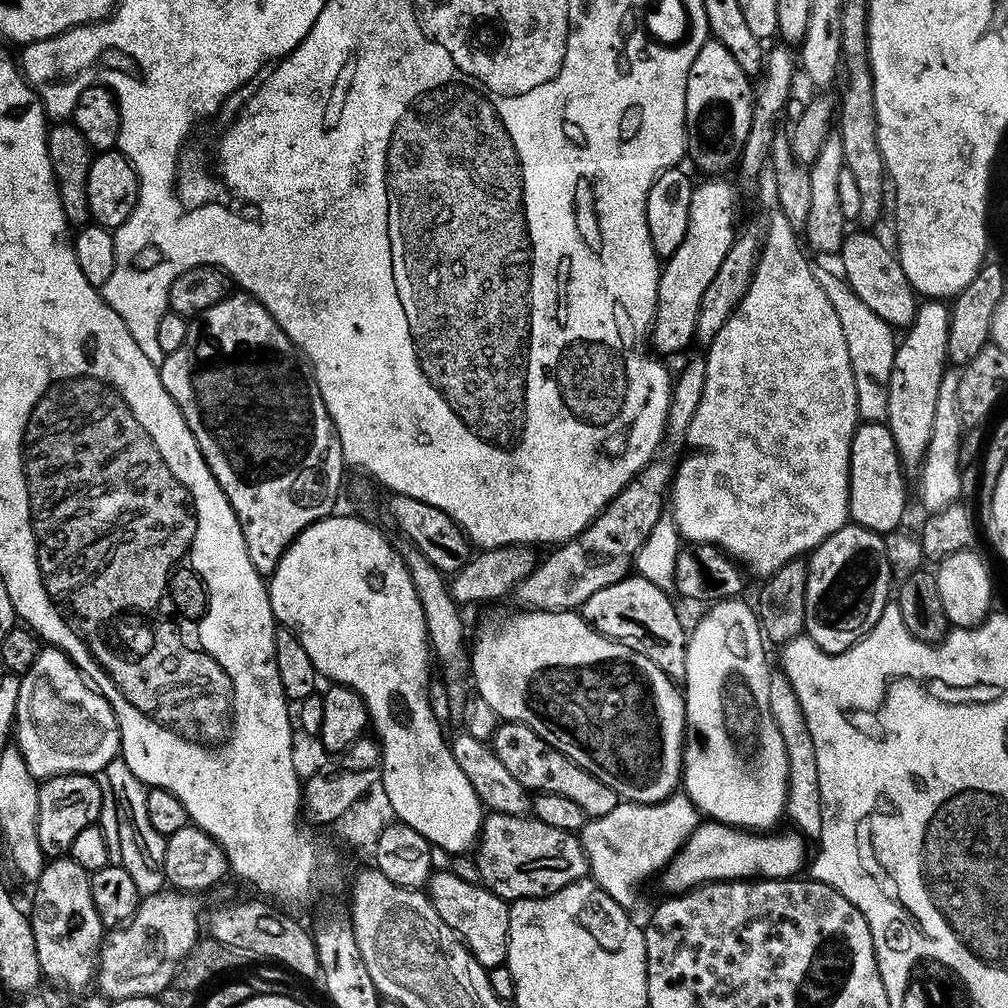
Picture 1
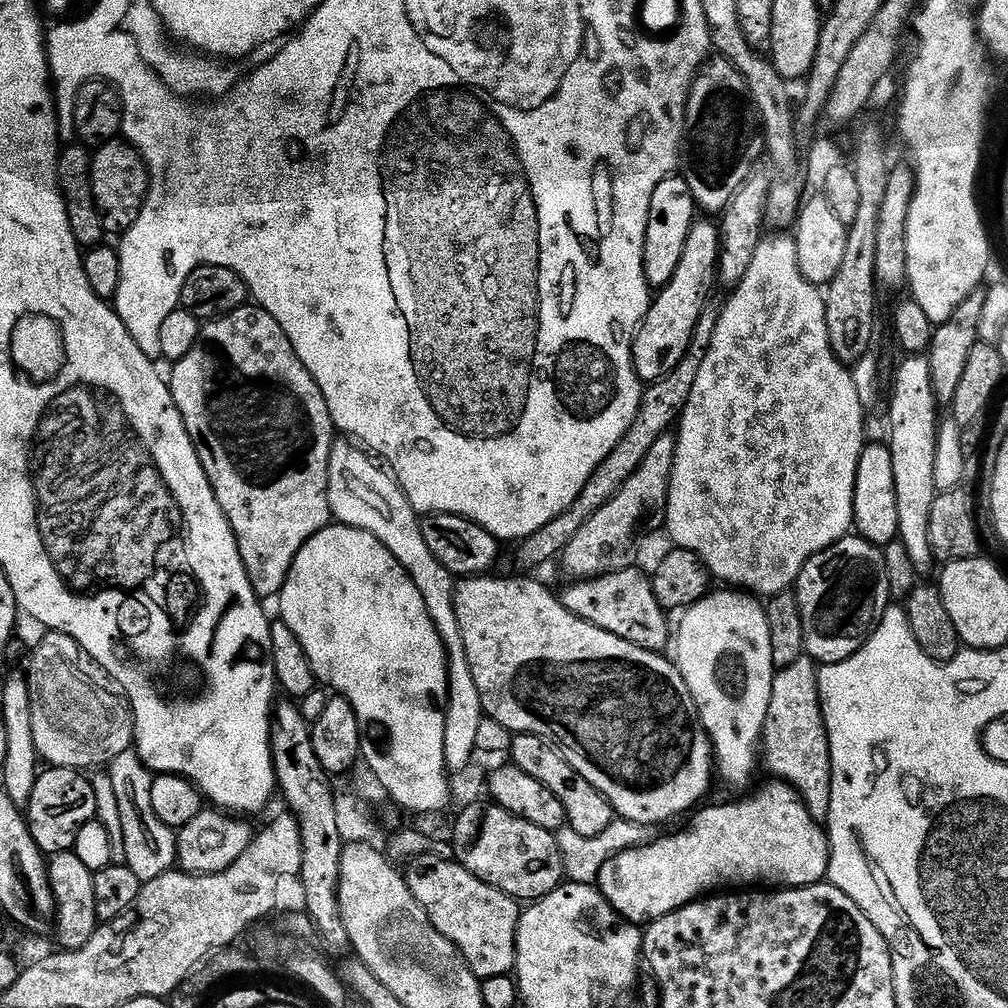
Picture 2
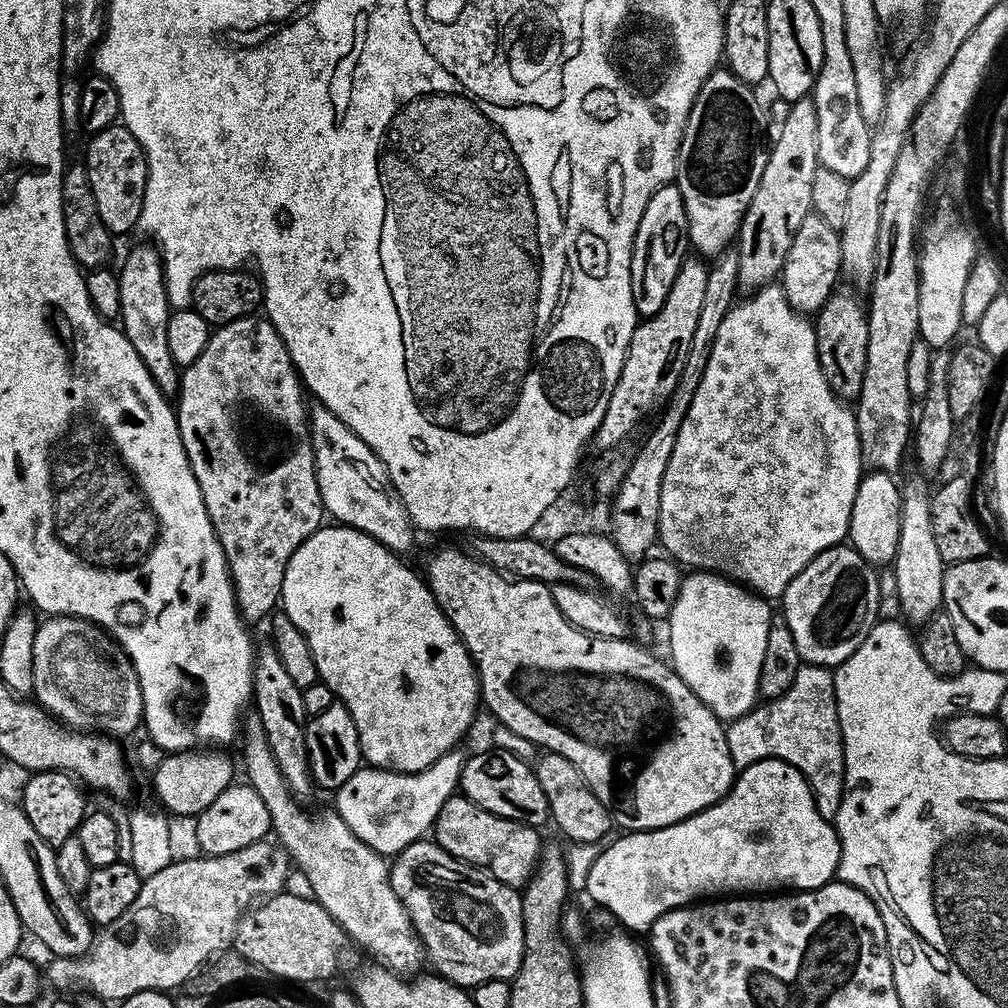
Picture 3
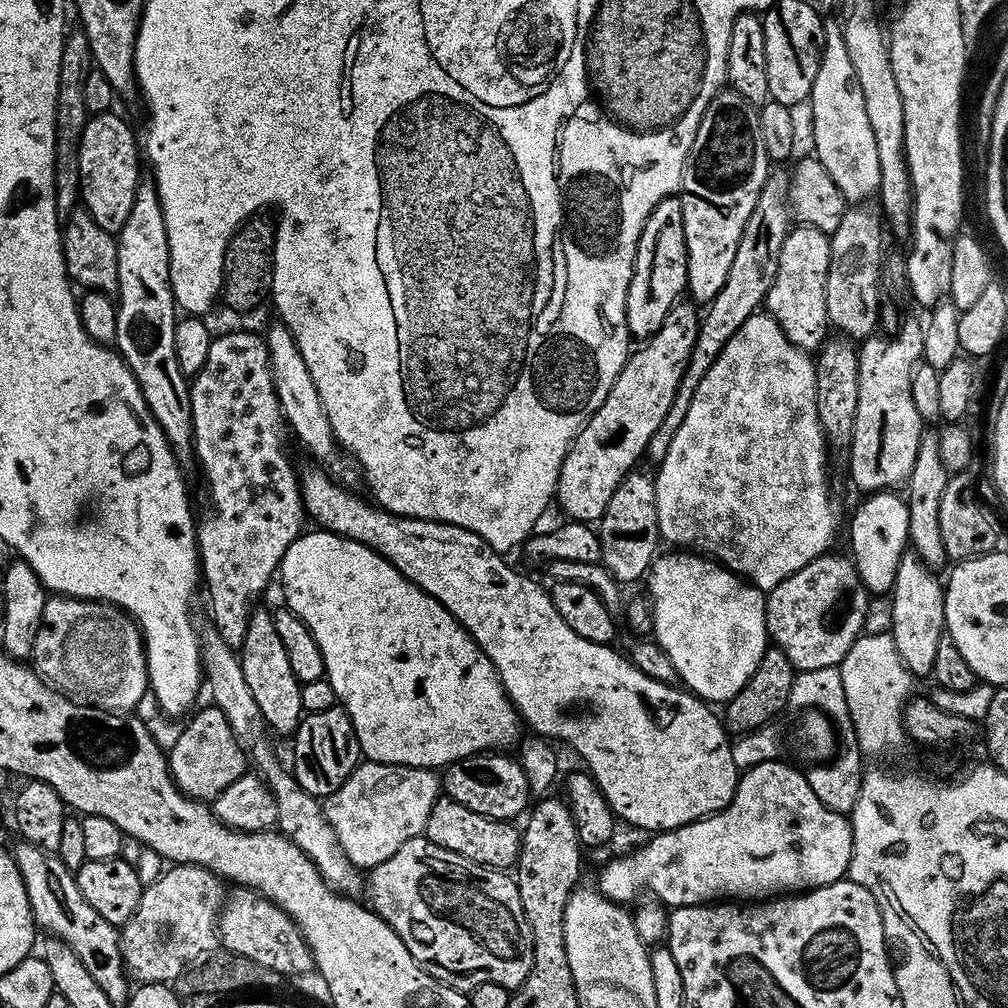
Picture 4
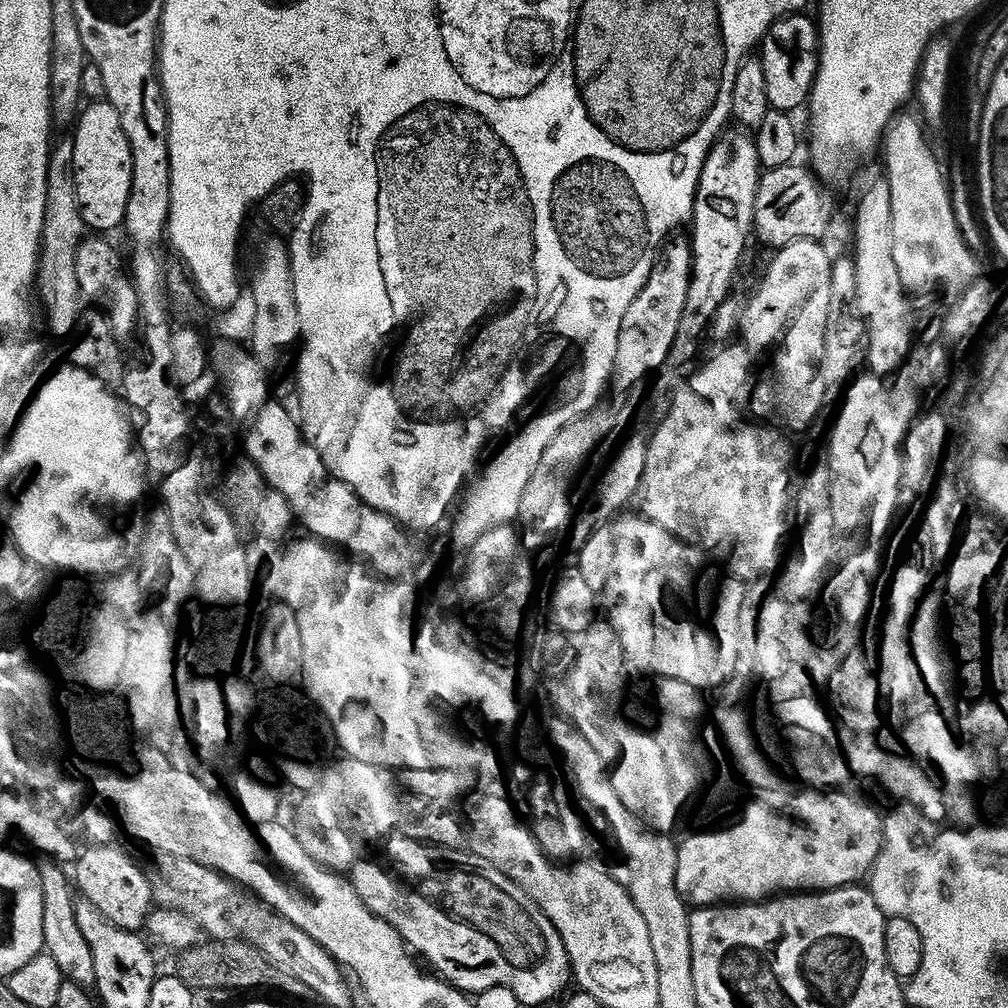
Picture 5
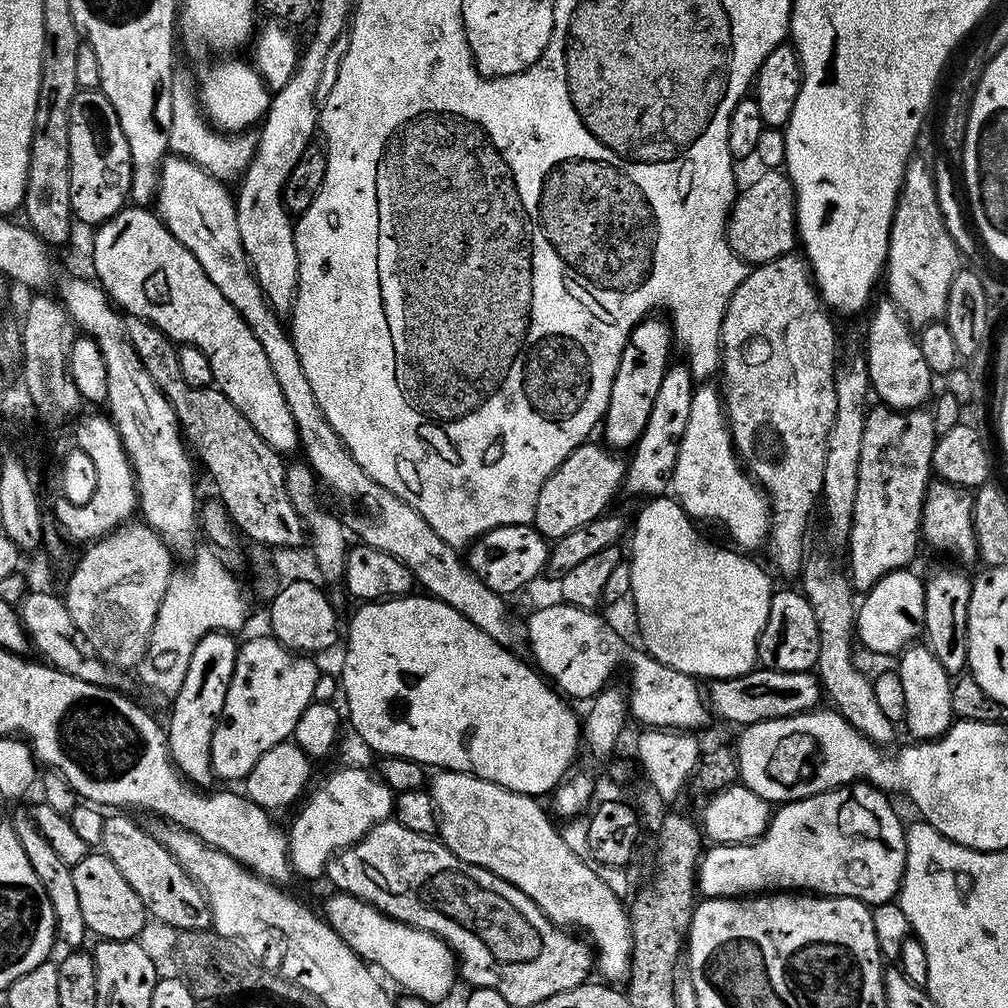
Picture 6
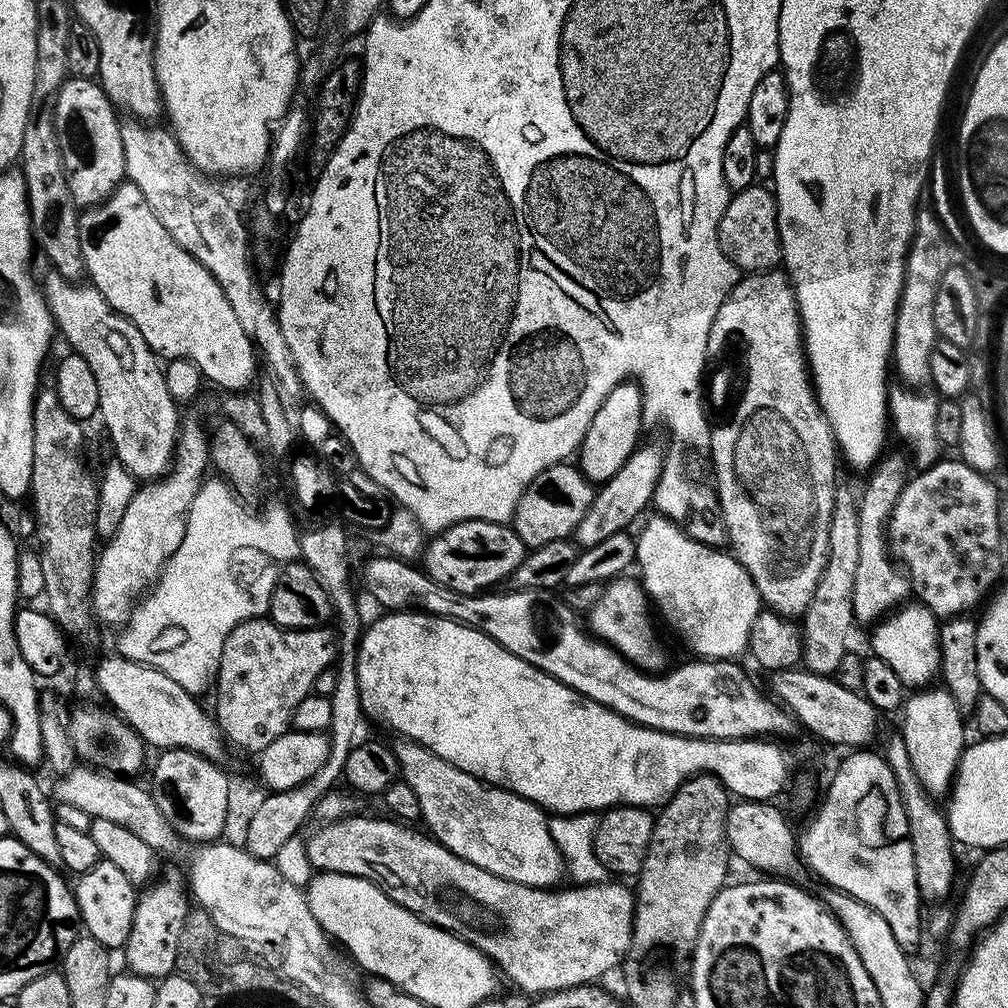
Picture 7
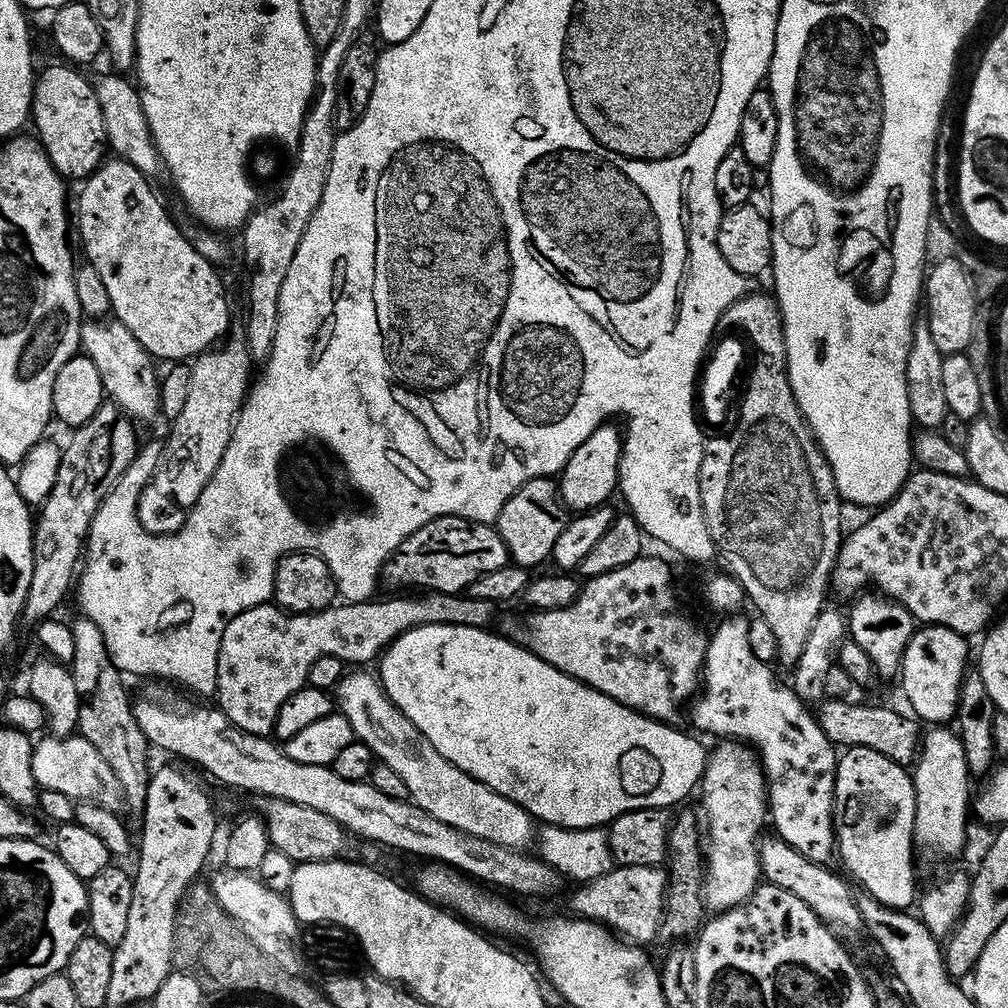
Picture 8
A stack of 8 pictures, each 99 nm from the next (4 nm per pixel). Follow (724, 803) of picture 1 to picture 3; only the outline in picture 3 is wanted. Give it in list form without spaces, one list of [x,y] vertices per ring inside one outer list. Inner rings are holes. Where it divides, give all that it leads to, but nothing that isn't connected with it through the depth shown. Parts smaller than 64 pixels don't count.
[[[692,570],[681,579],[680,588],[676,592],[676,601],[670,610],[670,614],[666,618],[666,625],[668,624],[668,648],[672,651],[672,660],[670,659],[670,664],[674,671],[682,678],[682,682],[686,682],[686,686],[690,686],[692,693],[694,693],[694,695],[696,695],[722,722],[734,721],[747,715],[748,712],[757,707],[758,697],[760,696],[762,654],[766,654],[766,630],[770,626],[774,615],[773,609],[768,609],[768,604],[769,601],[767,599],[761,598],[755,591],[741,586],[737,581],[730,580],[723,574],[706,572],[703,570]]]

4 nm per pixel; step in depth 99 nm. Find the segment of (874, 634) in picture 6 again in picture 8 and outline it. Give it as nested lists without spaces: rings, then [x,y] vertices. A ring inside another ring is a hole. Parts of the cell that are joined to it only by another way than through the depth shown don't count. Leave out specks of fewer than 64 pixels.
[[[925,624],[917,627],[902,654],[898,673],[900,688],[912,696],[912,708],[921,721],[929,720],[932,726],[944,726],[956,715],[960,702],[960,687],[968,664],[969,641],[960,633],[941,624]]]

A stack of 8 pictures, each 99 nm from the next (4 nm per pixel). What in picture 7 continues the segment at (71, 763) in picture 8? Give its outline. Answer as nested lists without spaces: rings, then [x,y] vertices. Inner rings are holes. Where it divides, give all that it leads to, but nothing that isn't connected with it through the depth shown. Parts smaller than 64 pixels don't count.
[[[77,766],[63,773],[57,780],[60,781],[56,784],[55,799],[59,803],[78,806],[78,810],[86,810],[86,814],[90,814],[93,820],[106,818],[109,822],[118,822],[118,826],[126,826],[130,834],[142,838],[146,846],[150,846],[153,852],[162,856],[174,856],[182,847],[180,836],[174,826],[166,822],[162,810],[158,810],[151,791],[147,787],[139,788],[135,779],[97,770],[91,766]]]

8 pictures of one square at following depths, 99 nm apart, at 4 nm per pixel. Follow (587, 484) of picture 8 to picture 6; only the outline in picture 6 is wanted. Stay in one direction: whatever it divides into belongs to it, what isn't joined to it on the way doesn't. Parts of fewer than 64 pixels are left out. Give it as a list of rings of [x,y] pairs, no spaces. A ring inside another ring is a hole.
[[[645,318],[633,326],[620,355],[614,382],[610,386],[610,402],[606,406],[602,421],[602,440],[612,450],[631,449],[642,430],[646,430],[650,410],[654,410],[654,398],[658,398],[664,371],[670,363],[668,354],[672,350],[672,332],[666,321],[652,319],[656,318]]]

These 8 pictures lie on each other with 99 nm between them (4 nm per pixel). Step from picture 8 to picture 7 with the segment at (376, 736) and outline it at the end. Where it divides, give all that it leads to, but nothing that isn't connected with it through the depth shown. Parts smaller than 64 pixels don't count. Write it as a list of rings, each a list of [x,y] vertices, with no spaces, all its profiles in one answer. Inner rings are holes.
[[[400,738],[397,741],[392,744],[392,753],[398,758],[400,779],[407,782],[410,790],[414,790],[414,795],[418,797],[422,824],[425,824],[423,827],[438,843],[458,854],[458,858],[510,882],[547,889],[559,885],[556,883],[560,876],[562,880],[565,866],[560,858],[560,851],[554,846],[554,838],[550,838],[549,817],[543,808],[531,800],[523,800],[522,797],[507,792],[504,788],[491,787],[483,780],[466,774],[466,770],[458,770],[458,766],[438,758],[438,754],[434,754],[429,748],[420,747],[413,740]]]

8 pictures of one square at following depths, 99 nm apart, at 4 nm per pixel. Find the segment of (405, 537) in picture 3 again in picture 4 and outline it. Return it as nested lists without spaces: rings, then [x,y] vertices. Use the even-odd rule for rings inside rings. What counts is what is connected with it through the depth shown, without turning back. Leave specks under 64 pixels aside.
[[[273,322],[269,326],[268,332],[263,333],[264,341],[268,347],[268,357],[270,358],[270,370],[272,371],[272,381],[276,397],[280,399],[280,410],[284,413],[284,419],[287,427],[296,431],[296,436],[300,439],[300,444],[313,456],[317,465],[323,466],[339,483],[345,486],[352,486],[356,476],[358,480],[358,468],[355,463],[342,451],[339,444],[336,443],[336,435],[326,418],[326,410],[322,406],[322,398],[318,398],[318,386],[314,386],[314,378],[310,378],[310,370],[306,370],[306,362],[294,342],[291,330],[285,324]]]

